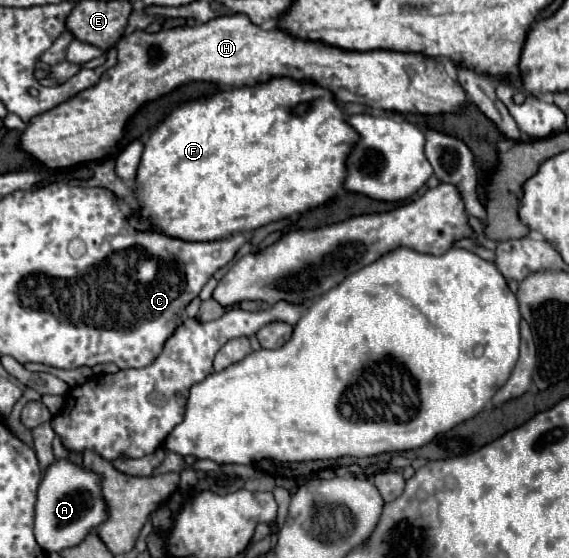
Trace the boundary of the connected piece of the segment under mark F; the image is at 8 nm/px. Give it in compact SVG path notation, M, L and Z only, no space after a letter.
M271 77L269 81L257 83L253 87L233 87L229 91L219 91L215 95L183 103L155 129L155 133L145 143L137 171L137 197L141 199L141 219L137 219L135 223L137 227L157 227L157 231L165 231L165 235L177 235L177 239L189 241L221 239L221 235L233 235L233 231L251 233L257 227L289 217L291 213L303 213L307 209L319 207L325 201L333 199L339 191L343 191L343 181L347 175L345 163L357 141L359 135L347 123L343 109L335 101L335 95L331 91L325 91L325 87L317 87L317 83L297 83L297 79L289 77Z

